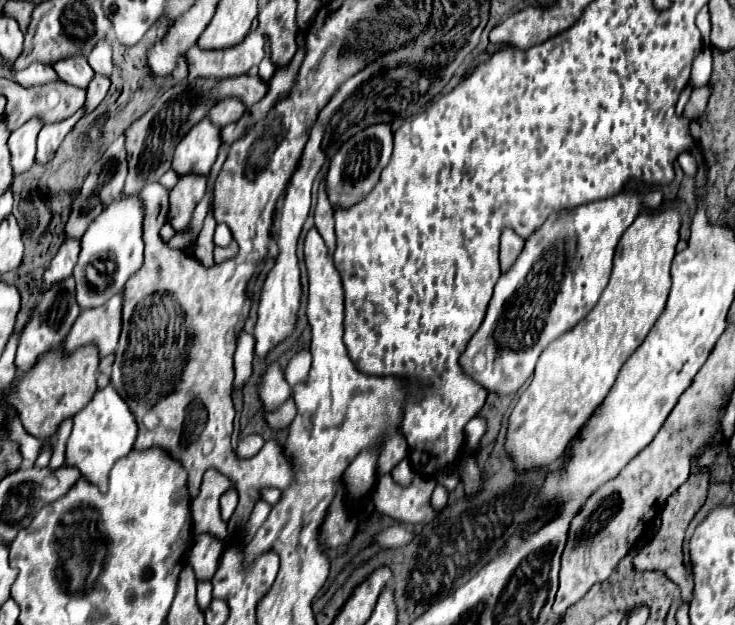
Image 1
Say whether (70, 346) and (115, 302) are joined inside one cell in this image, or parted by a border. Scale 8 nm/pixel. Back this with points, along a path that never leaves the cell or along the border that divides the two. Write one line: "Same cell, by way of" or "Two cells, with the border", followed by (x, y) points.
Same cell, by way of (98, 331)

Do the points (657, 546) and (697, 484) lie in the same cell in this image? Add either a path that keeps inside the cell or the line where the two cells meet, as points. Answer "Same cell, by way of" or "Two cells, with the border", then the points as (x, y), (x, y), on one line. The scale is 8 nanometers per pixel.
Same cell, by way of (680, 515)

